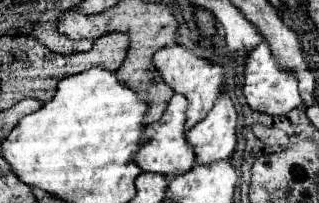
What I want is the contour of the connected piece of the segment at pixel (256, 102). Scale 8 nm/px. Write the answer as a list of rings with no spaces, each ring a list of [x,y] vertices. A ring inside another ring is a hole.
[[[262,42],[258,44],[250,56],[248,56],[248,62],[246,62],[246,72],[244,72],[244,96],[246,96],[246,102],[252,110],[258,110],[258,112],[266,112],[266,114],[274,114],[274,116],[280,116],[280,114],[286,114],[298,106],[302,106],[302,98],[298,94],[298,78],[294,78],[294,72],[292,70],[282,70],[274,56],[272,56],[272,50],[268,46],[268,42]]]

